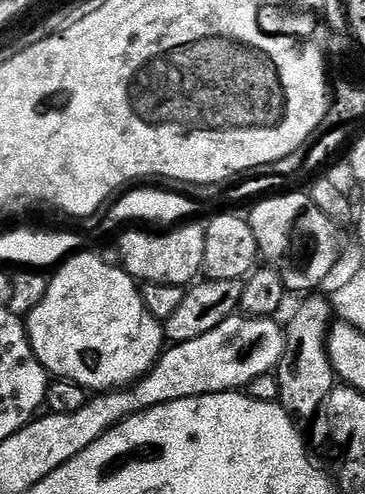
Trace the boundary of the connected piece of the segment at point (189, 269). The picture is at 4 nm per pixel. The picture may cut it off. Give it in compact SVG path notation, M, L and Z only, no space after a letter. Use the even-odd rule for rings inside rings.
M188 220L177 225L169 234L147 234L144 228L128 228L123 231L118 249L124 271L137 283L154 282L156 284L178 284L187 287L201 277L204 268L205 223Z

